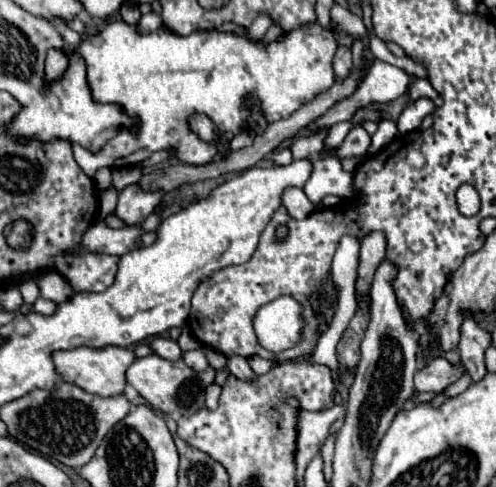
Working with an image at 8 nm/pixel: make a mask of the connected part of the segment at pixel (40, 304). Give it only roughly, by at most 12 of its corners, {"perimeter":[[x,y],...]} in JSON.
{"perimeter":[[37,297],[31,305],[31,311],[49,315],[57,305]]}

